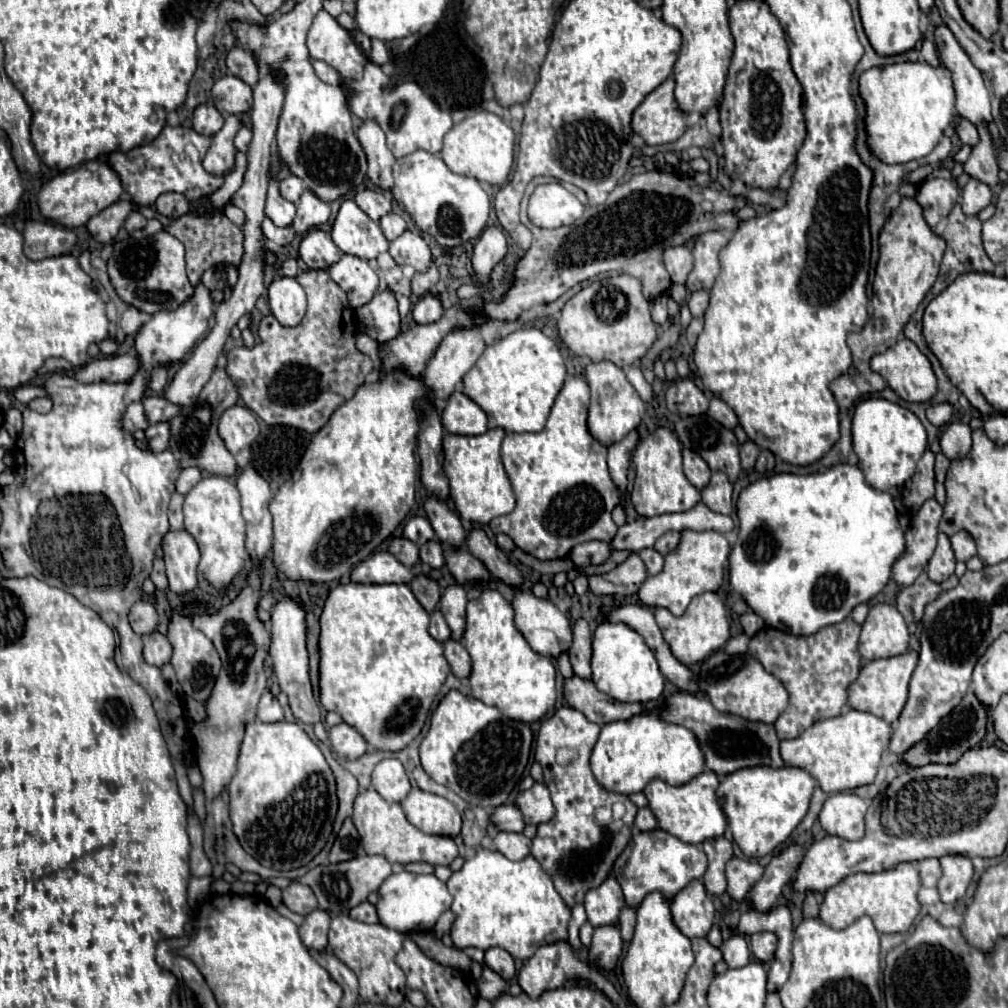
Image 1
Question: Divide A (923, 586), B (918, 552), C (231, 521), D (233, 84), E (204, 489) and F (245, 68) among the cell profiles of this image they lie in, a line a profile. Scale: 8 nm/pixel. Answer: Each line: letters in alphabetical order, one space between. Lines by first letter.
A
B
C E
D
F

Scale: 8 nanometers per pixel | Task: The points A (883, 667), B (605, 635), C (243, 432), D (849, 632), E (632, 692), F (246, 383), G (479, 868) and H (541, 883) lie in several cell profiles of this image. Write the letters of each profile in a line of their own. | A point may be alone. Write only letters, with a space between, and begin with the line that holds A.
A
B E
C
D
F
G H

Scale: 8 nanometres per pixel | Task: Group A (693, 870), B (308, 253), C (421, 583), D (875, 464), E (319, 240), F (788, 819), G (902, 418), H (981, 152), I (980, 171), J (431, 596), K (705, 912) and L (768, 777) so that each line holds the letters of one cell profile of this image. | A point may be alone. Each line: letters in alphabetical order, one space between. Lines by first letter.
A
B E
C J
D G
F L
H I
K

